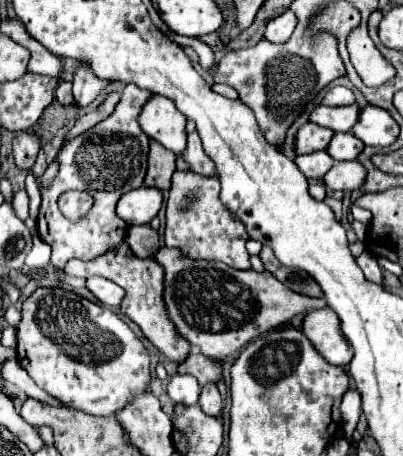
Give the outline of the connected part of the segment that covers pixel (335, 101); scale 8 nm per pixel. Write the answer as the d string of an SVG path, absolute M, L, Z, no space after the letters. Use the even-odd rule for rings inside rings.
M333 87L325 93L323 105L331 105L331 107L341 107L341 105L353 105L355 103L355 95L351 89L347 87Z

